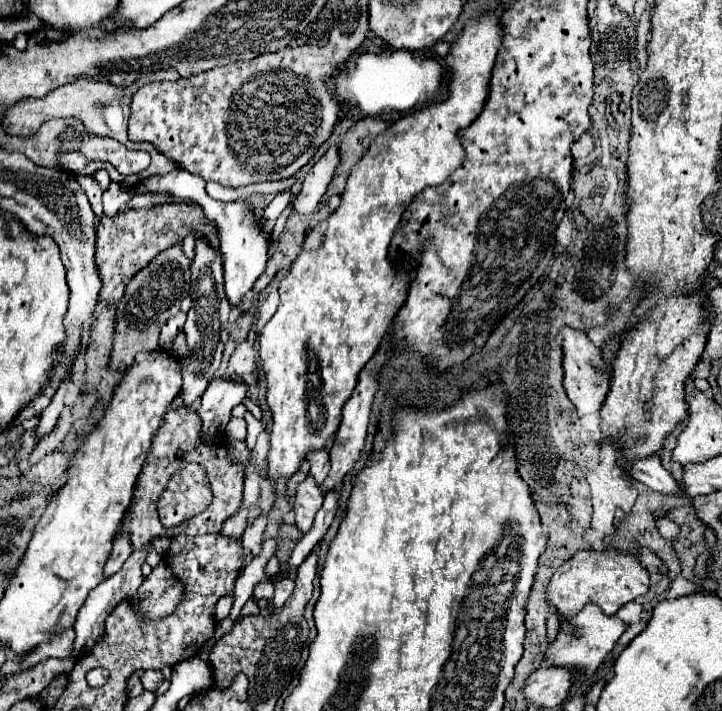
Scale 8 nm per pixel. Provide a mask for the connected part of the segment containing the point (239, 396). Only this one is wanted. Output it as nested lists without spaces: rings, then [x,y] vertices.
[[[214,378],[206,392],[200,398],[198,414],[202,420],[202,436],[204,438],[220,438],[234,406],[242,404],[246,398],[248,384],[234,382],[228,378]]]

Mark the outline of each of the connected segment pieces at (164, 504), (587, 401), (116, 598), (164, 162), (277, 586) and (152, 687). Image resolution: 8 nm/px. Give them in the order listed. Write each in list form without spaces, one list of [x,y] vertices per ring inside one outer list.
[[[188,464],[172,474],[164,494],[158,498],[160,522],[180,524],[194,518],[212,502],[212,488],[206,470],[198,464]]]
[[[562,328],[560,336],[562,336],[562,350],[564,350],[564,366],[562,368],[564,368],[566,394],[568,394],[570,402],[576,406],[578,416],[594,414],[602,408],[602,402],[608,394],[612,368],[602,360],[600,350],[590,342],[590,338],[586,334],[582,334],[580,330]]]
[[[156,538],[150,546],[146,546],[144,550],[136,550],[128,556],[128,560],[124,562],[122,570],[116,572],[112,578],[106,578],[100,586],[96,586],[96,590],[92,590],[92,594],[88,594],[88,602],[84,602],[84,606],[80,608],[80,614],[76,616],[76,624],[74,624],[74,632],[76,632],[76,638],[74,638],[74,654],[80,656],[80,654],[88,654],[88,650],[92,650],[92,646],[102,638],[104,634],[104,620],[106,616],[112,612],[112,608],[124,600],[132,600],[136,596],[136,590],[138,586],[144,582],[144,576],[140,572],[140,566],[148,554],[148,550],[156,550],[158,554],[166,554],[168,548],[170,548],[170,538]]]
[[[146,144],[144,150],[148,150],[148,154],[152,156],[152,164],[148,166],[148,176],[164,176],[176,168],[176,164],[170,158],[166,158],[164,154],[160,154],[154,146]]]
[[[284,578],[284,580],[274,582],[274,606],[282,608],[284,602],[292,596],[292,592],[294,592],[294,580]]]
[[[144,670],[144,674],[142,674],[142,684],[150,692],[156,692],[156,688],[160,686],[162,680],[164,680],[164,676],[160,670]]]

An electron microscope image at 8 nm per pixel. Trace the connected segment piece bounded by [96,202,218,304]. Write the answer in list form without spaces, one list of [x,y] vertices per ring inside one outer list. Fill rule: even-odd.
[[[164,204],[156,208],[144,208],[144,210],[122,210],[114,218],[102,216],[102,220],[96,226],[96,264],[102,278],[102,292],[100,302],[104,304],[116,304],[128,280],[136,274],[136,270],[144,268],[156,254],[162,250],[178,244],[184,240],[186,234],[192,236],[204,236],[210,240],[214,248],[218,248],[218,234],[216,228],[206,220],[202,208],[198,204]]]

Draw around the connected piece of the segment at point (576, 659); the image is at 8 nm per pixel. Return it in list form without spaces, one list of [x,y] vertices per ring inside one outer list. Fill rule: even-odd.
[[[586,604],[574,618],[570,618],[570,620],[566,620],[562,624],[558,640],[552,642],[552,644],[548,644],[546,660],[552,666],[568,666],[568,668],[580,670],[580,674],[576,676],[574,684],[576,686],[584,684],[584,682],[588,682],[596,674],[598,666],[612,652],[614,644],[624,634],[624,630],[626,630],[626,624],[618,616],[608,616],[608,614],[604,616],[602,610],[596,604]]]

